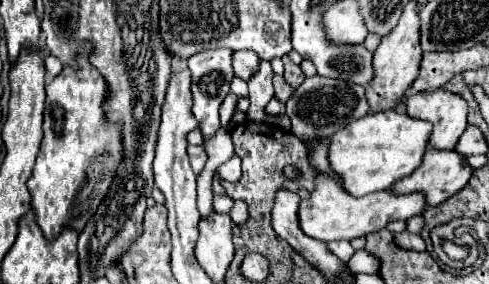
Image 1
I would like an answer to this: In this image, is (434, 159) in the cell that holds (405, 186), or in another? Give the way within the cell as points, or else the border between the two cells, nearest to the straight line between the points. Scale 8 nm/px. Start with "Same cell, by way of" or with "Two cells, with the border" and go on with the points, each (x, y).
Same cell, by way of (418, 173)

